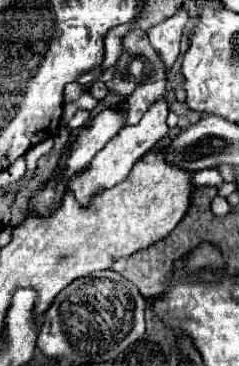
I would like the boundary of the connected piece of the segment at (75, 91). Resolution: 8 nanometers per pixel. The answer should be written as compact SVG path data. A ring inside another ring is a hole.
M69 82L69 84L65 86L63 98L65 98L65 102L75 102L83 92L85 92L85 90L83 90L81 84L77 84L77 82Z

